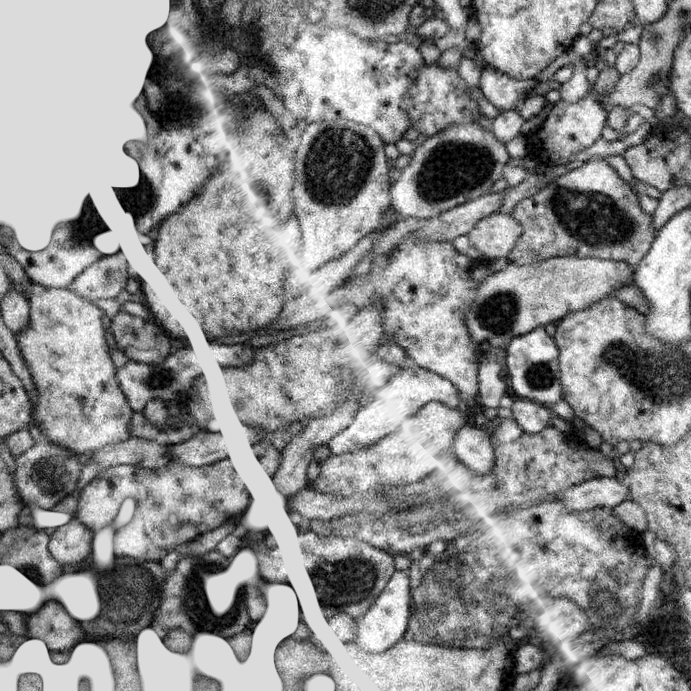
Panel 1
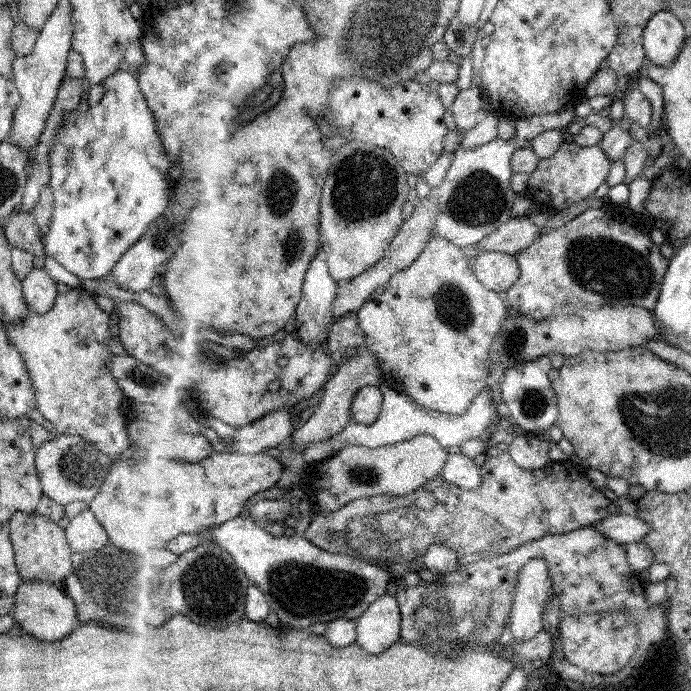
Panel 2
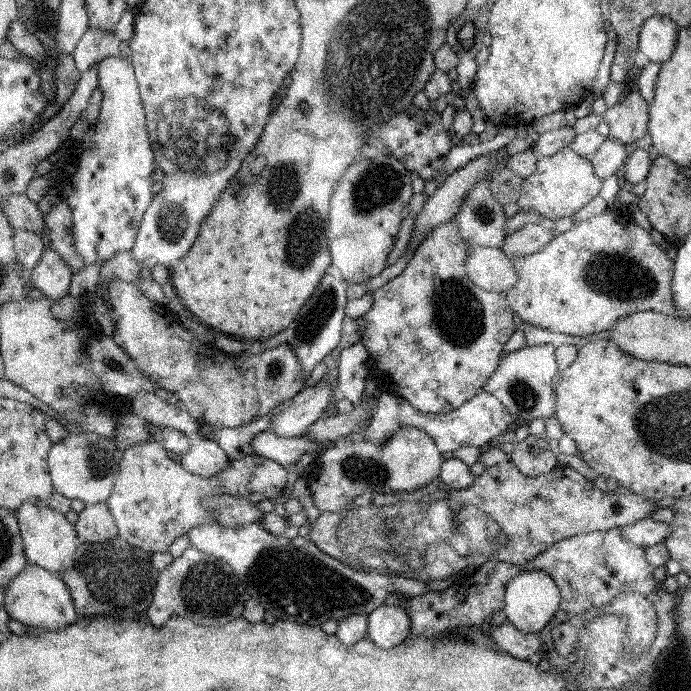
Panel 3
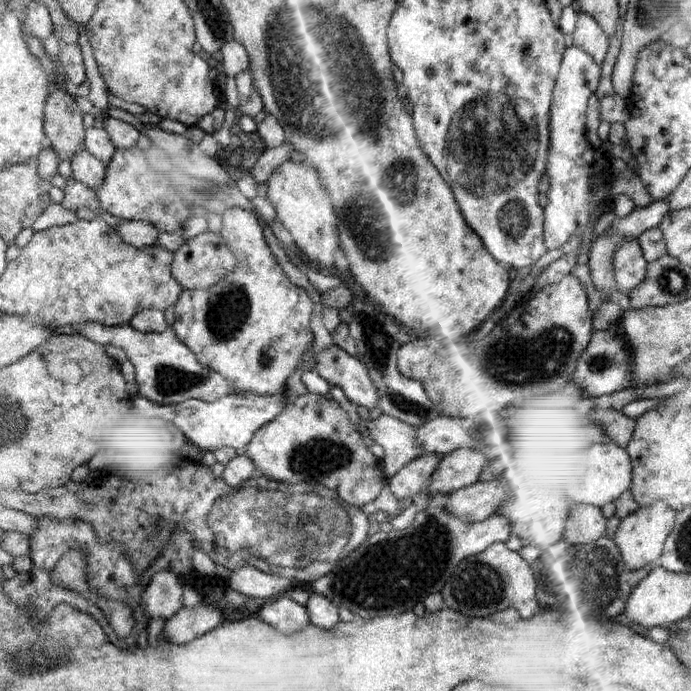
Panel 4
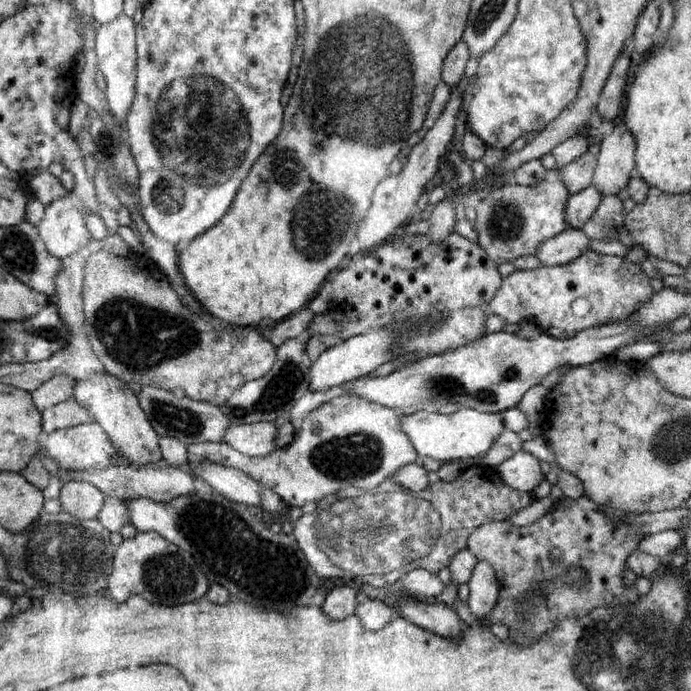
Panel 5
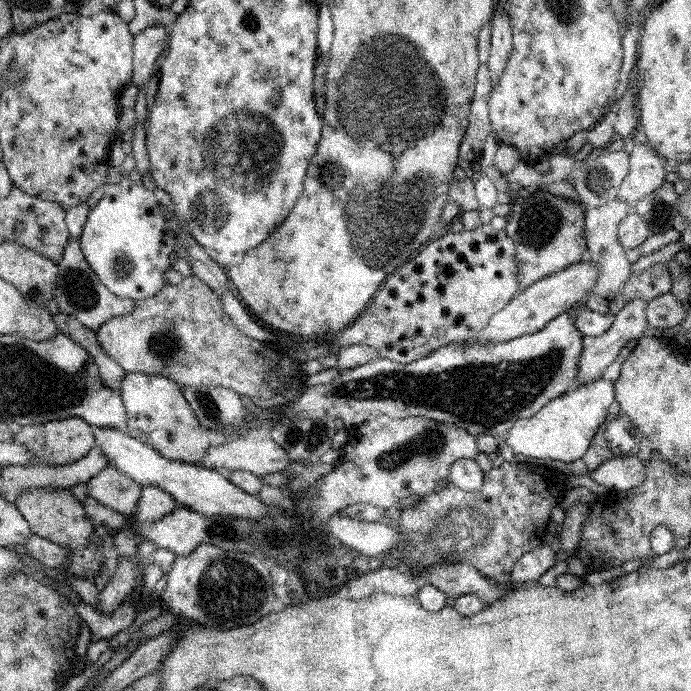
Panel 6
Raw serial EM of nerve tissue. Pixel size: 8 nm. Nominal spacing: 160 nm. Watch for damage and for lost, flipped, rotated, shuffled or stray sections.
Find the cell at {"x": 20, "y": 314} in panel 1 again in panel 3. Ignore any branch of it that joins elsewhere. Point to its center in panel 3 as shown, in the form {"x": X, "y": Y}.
{"x": 53, "y": 276}

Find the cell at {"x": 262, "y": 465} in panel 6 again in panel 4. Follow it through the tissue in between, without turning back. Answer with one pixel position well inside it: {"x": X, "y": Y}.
{"x": 398, "y": 441}

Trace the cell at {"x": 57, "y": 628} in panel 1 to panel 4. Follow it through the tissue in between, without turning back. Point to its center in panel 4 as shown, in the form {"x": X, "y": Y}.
{"x": 662, "y": 598}

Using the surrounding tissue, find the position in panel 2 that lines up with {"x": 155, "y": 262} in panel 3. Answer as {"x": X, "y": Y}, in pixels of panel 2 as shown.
{"x": 154, "y": 267}

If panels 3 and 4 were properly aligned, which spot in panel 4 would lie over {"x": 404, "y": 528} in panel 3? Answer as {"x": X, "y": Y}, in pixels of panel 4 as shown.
{"x": 284, "y": 524}

